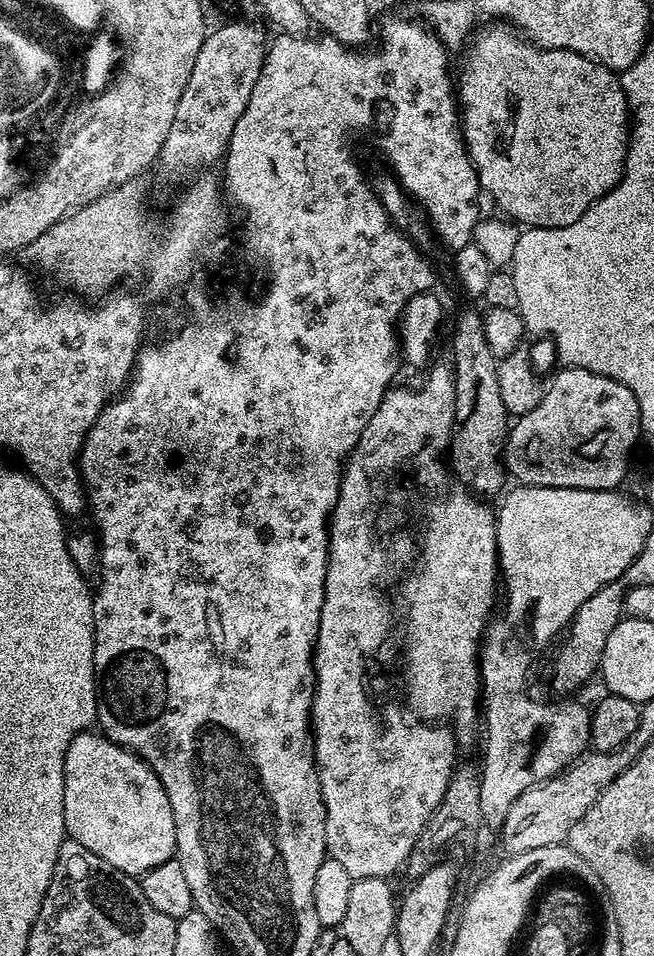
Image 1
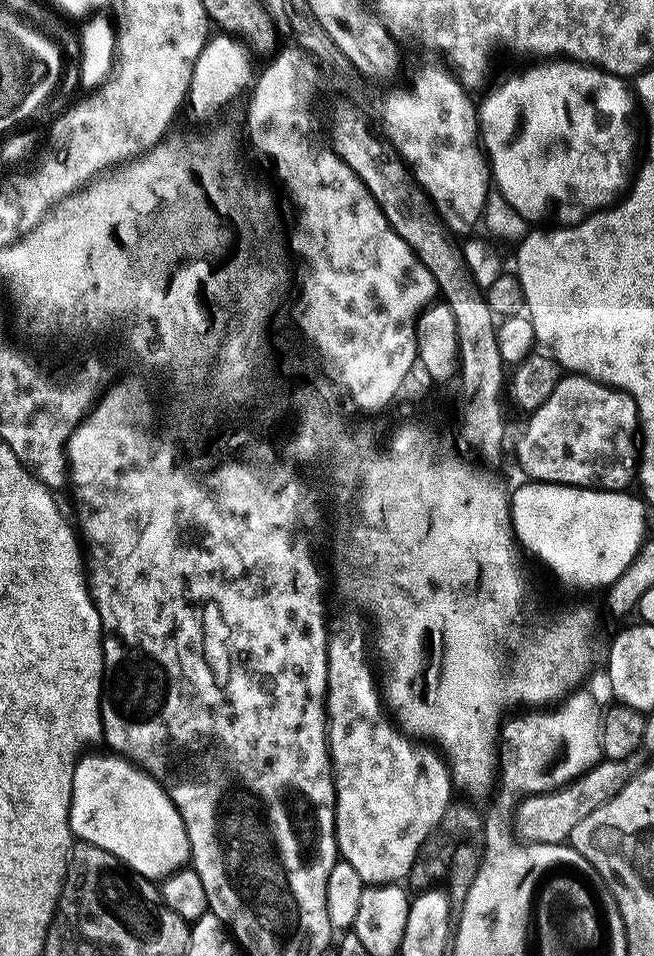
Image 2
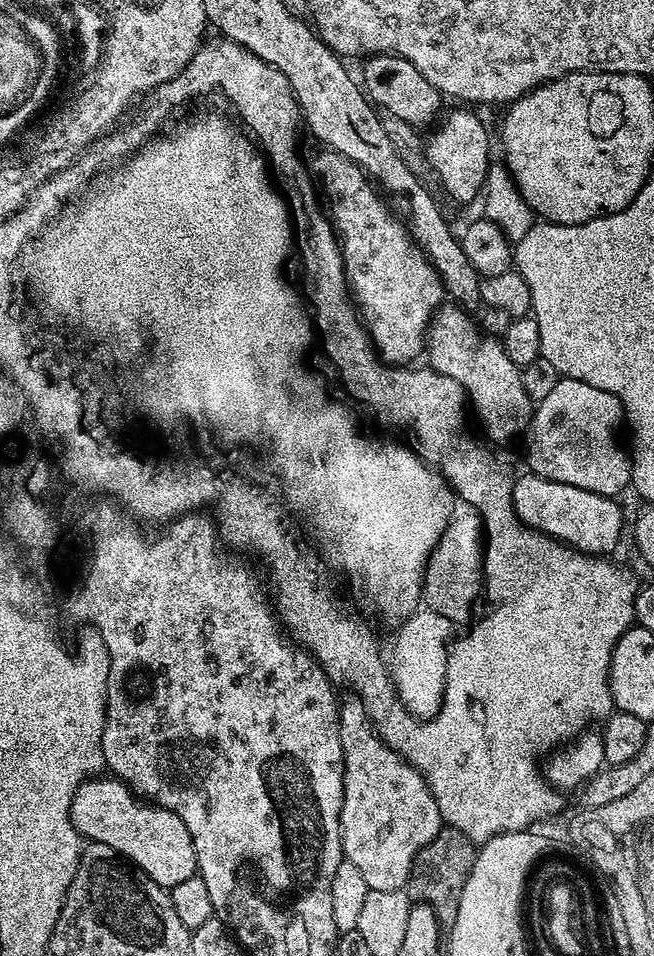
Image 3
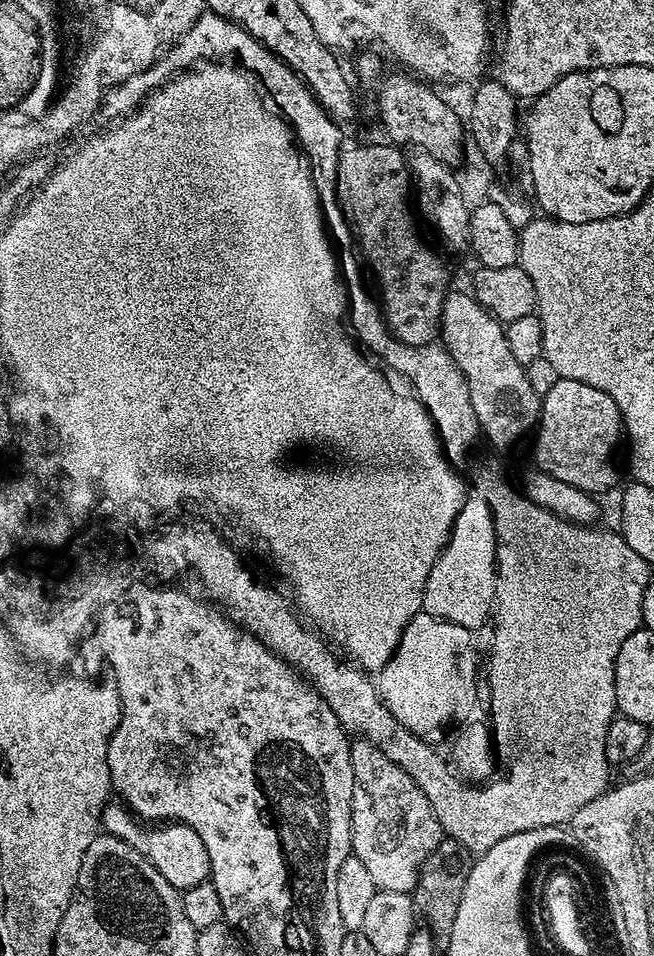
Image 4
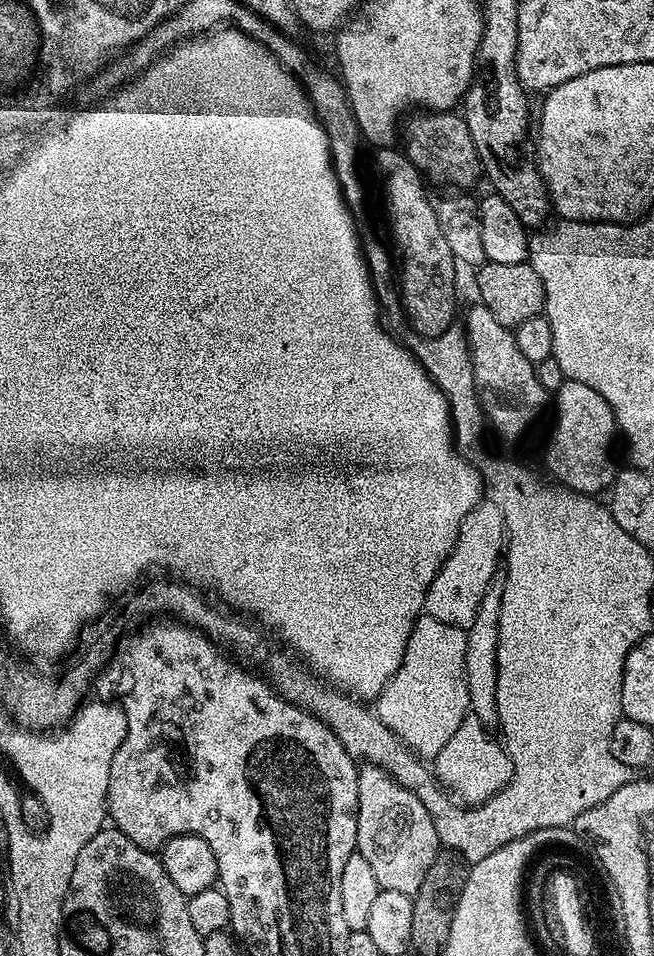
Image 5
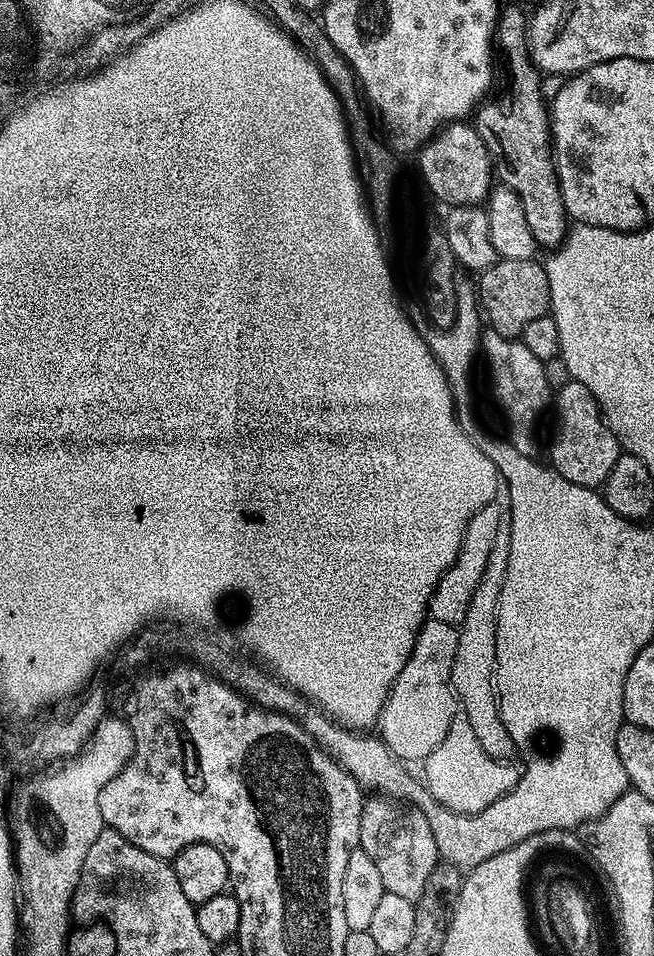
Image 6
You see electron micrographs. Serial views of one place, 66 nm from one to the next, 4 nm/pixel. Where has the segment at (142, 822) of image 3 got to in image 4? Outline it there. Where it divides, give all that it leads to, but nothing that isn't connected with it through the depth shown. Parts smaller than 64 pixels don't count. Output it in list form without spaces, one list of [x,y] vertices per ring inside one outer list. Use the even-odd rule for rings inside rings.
[[[112,802],[100,813],[99,823],[109,836],[120,839],[152,864],[153,871],[177,890],[196,887],[209,879],[210,858],[202,840],[194,830],[175,822],[163,826],[145,826],[128,811],[127,807]]]

